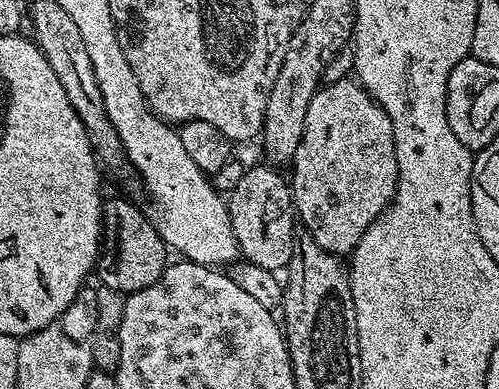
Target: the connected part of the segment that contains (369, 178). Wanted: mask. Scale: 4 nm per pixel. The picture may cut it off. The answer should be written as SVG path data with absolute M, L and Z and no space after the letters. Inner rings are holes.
M348 78L341 82L332 84L323 84L319 91L316 92L313 102L309 102L309 110L305 110L305 126L301 134L301 142L297 146L297 154L294 160L290 161L291 176L289 172L289 187L291 189L291 199L295 214L300 225L305 227L306 235L317 242L326 252L336 254L350 254L354 252L359 239L369 230L369 226L374 220L378 220L387 210L391 198L395 194L395 183L399 181L399 167L397 166L397 154L395 153L395 139L393 138L393 122L389 122L389 114L377 103L369 93L363 89L363 85L358 79Z

